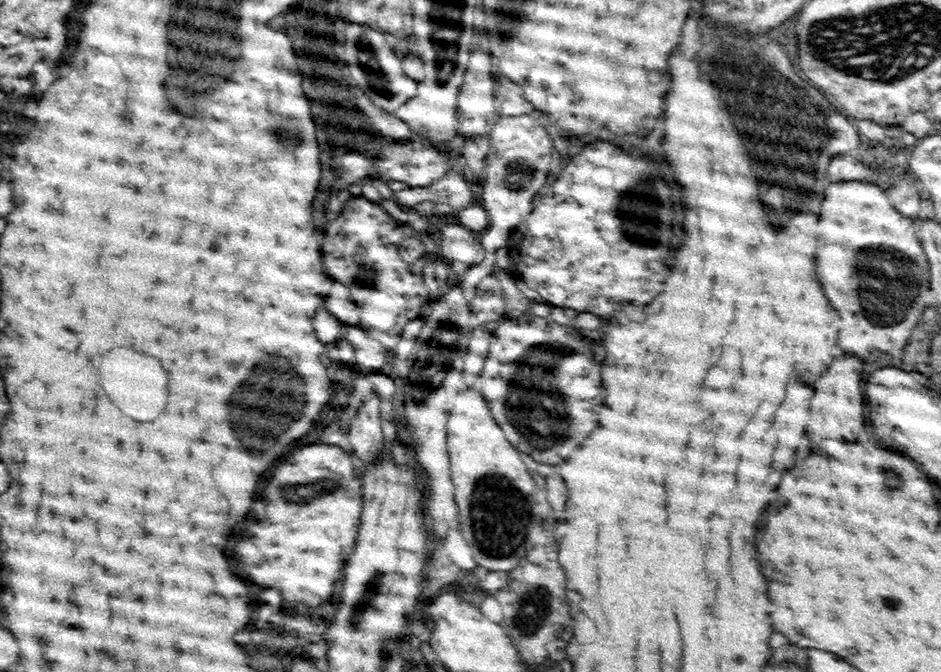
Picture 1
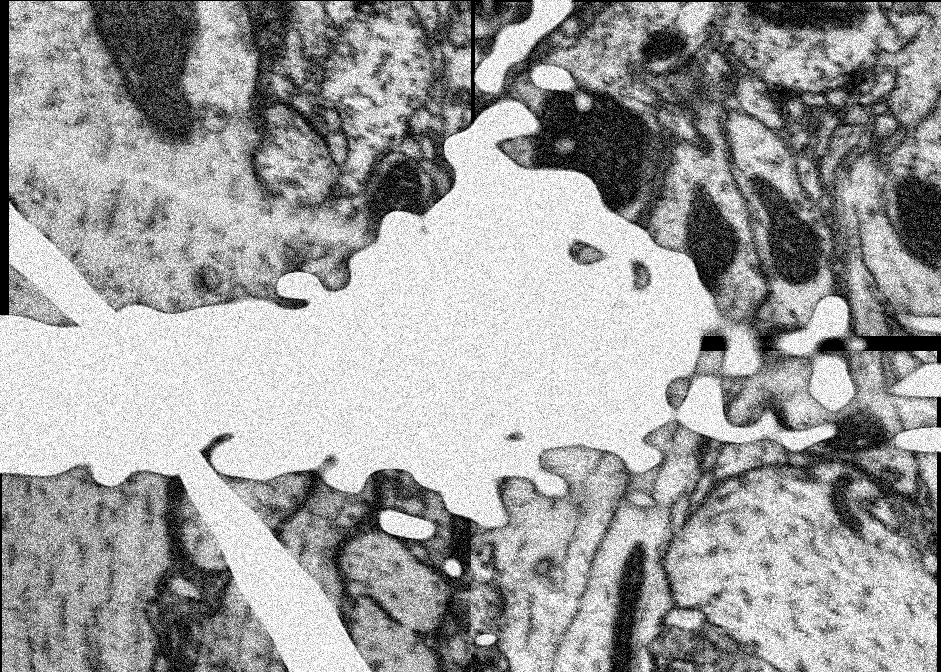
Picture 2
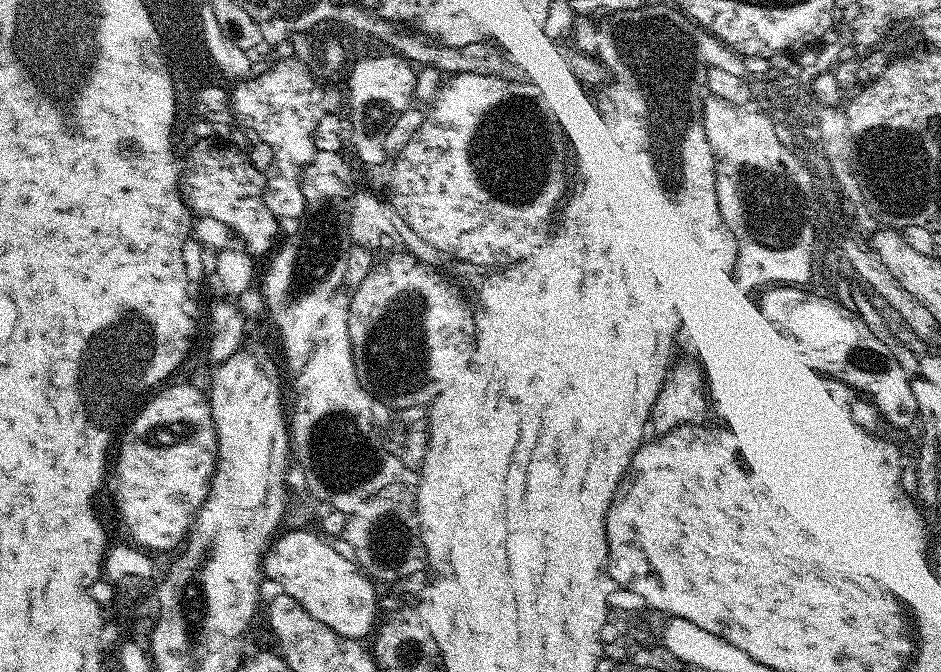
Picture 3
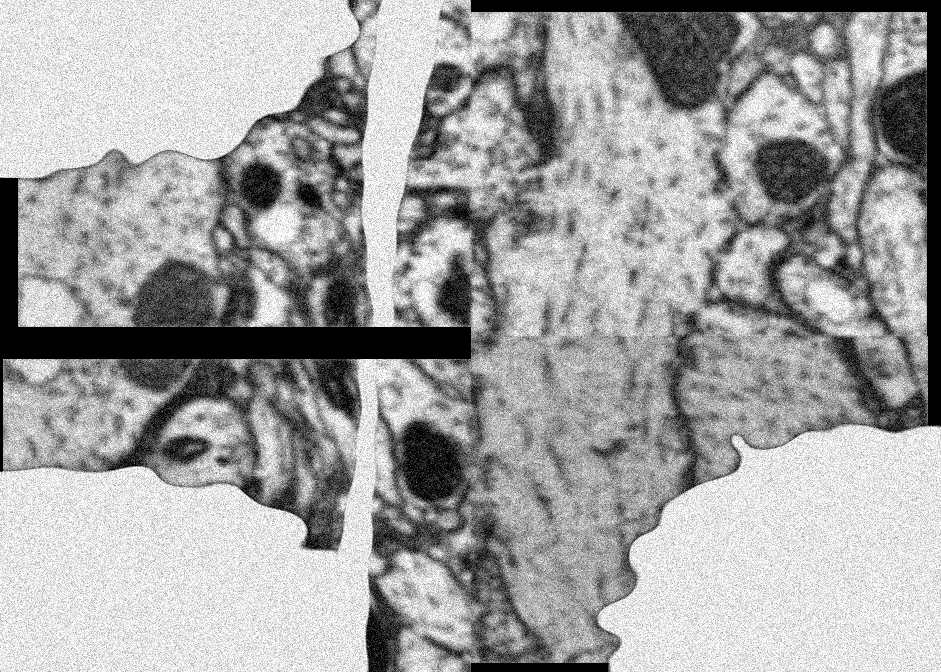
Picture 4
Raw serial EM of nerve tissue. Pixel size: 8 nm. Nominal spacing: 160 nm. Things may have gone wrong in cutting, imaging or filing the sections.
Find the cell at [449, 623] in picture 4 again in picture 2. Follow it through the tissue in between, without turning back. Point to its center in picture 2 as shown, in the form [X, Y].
[415, 594]

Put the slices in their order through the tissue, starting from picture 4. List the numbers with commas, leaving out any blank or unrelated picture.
4, 1, 3, 2

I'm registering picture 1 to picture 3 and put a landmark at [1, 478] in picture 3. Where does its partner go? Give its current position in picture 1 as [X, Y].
[172, 539]

